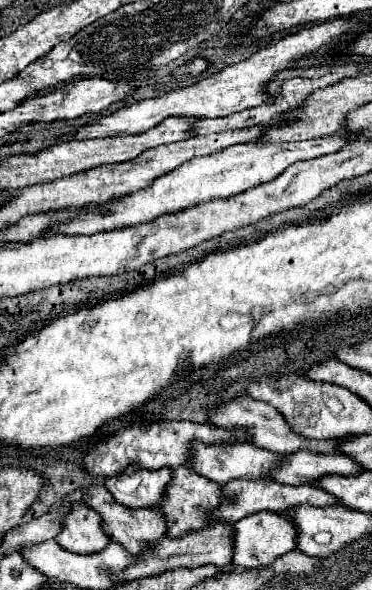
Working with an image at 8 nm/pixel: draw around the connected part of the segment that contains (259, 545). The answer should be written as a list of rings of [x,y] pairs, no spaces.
[[[255,513],[247,515],[245,519],[233,523],[235,535],[233,535],[233,567],[243,567],[243,569],[255,569],[255,567],[265,567],[273,563],[277,557],[285,555],[287,551],[295,549],[295,527],[293,523],[279,513]]]

